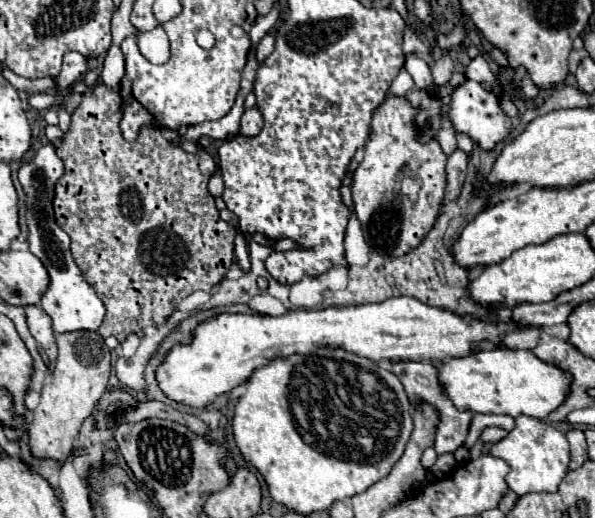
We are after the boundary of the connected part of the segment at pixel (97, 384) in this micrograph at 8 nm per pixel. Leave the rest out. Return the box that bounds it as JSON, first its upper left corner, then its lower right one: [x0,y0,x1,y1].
[29,330,111,462]

